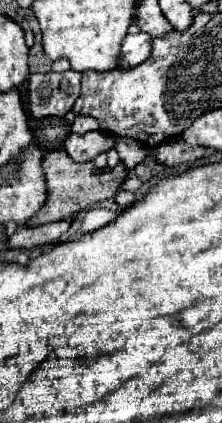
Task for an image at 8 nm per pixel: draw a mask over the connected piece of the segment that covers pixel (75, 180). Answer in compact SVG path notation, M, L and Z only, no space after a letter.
M52 151L48 155L44 155L42 159L42 167L44 167L44 177L46 177L46 187L48 187L48 197L46 197L46 205L42 205L42 209L32 217L32 221L26 221L28 227L36 227L42 223L50 223L50 221L60 221L66 217L72 217L104 199L112 199L120 185L124 183L126 177L126 167L124 163L118 163L114 169L94 169L94 163L76 163L68 157L68 153L64 151Z

